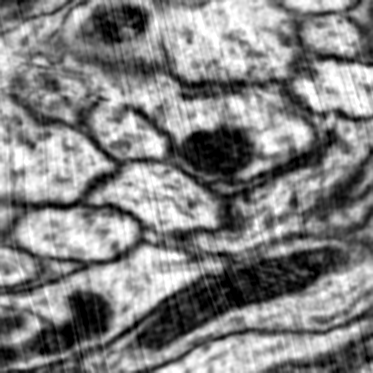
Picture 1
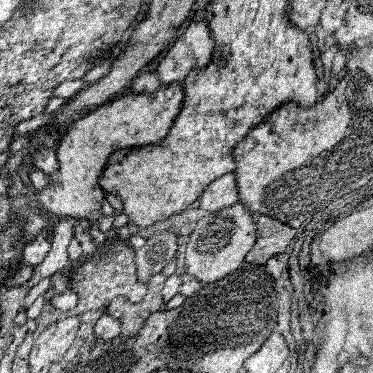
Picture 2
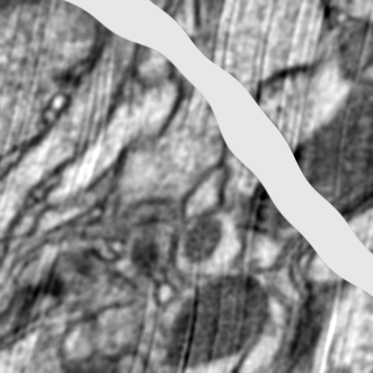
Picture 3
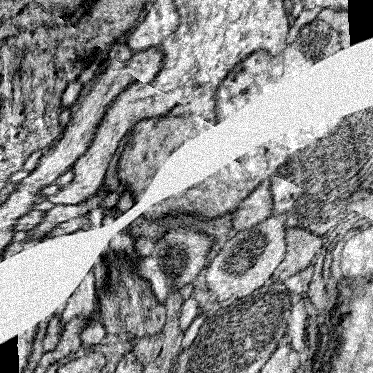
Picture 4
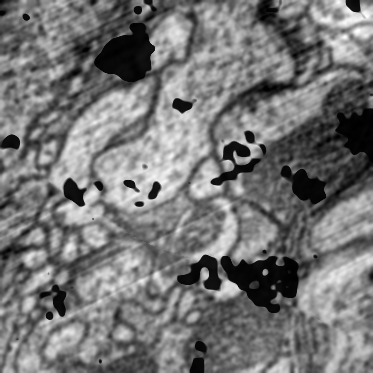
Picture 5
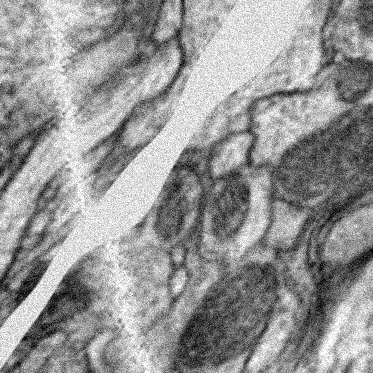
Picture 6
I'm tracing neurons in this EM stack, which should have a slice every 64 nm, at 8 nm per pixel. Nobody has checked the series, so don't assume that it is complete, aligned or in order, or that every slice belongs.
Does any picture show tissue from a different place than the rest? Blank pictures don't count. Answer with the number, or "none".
1

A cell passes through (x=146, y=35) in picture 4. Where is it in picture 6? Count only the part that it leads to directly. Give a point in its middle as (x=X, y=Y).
(x=171, y=17)

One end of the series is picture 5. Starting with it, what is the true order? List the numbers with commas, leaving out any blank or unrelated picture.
5, 2, 4, 3, 6

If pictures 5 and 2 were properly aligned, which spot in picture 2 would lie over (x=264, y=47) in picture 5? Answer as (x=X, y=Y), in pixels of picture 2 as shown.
(x=280, y=63)

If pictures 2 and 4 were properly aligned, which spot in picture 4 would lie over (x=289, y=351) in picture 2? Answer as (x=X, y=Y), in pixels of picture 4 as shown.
(x=298, y=369)

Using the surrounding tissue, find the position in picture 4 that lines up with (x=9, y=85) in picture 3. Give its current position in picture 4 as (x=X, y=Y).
(x=20, y=69)

